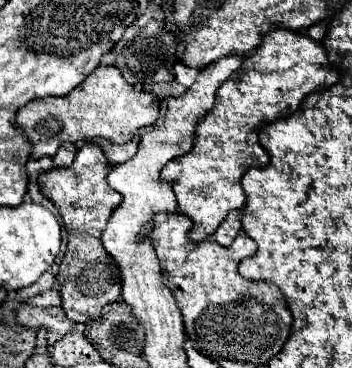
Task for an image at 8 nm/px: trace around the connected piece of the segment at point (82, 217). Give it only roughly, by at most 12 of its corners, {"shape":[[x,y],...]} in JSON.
{"shape":[[102,148],[38,176],[68,232],[56,274],[62,308],[82,324],[120,300],[100,242],[122,196]]}

